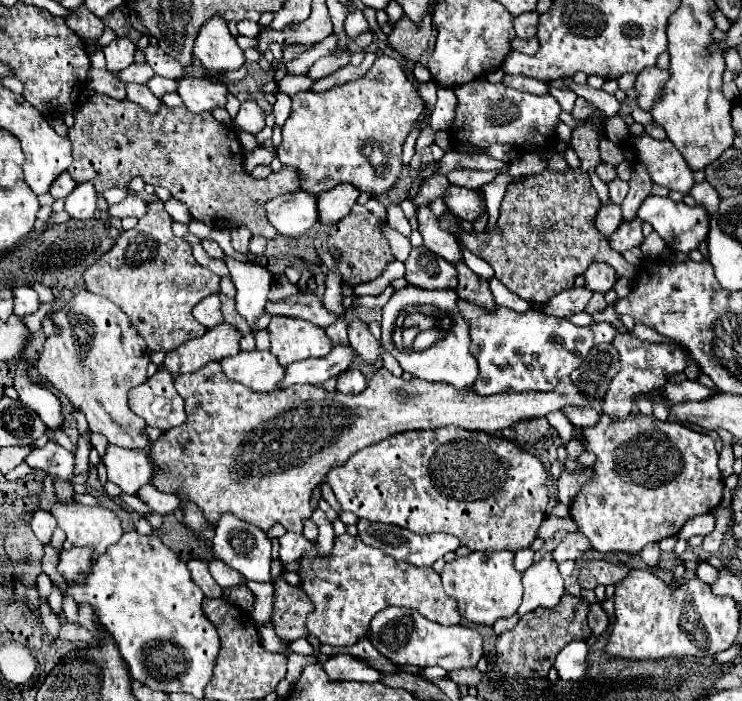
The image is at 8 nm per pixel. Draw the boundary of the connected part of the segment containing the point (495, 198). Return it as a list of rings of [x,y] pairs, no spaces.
[[[500,173],[492,182],[482,187],[489,215],[486,231],[492,231],[496,226],[500,205],[510,180],[511,177],[507,173]]]

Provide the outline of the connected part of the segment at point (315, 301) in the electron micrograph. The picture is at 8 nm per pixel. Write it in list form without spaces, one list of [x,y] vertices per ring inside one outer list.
[[[296,293],[284,301],[272,303],[268,301],[264,311],[268,315],[284,315],[284,317],[298,317],[304,321],[310,321],[314,325],[320,327],[328,327],[336,321],[336,315],[332,315],[320,301],[320,297],[316,297],[314,293]]]

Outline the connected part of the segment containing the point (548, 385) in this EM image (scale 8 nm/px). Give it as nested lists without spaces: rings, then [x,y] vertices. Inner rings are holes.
[[[458,301],[460,313],[470,323],[472,355],[480,365],[480,375],[470,387],[480,395],[492,395],[506,389],[514,391],[550,391],[556,383],[580,367],[582,359],[594,347],[594,335],[590,327],[576,327],[568,319],[548,317],[534,309],[526,313],[514,313],[506,307],[496,307],[494,313]]]

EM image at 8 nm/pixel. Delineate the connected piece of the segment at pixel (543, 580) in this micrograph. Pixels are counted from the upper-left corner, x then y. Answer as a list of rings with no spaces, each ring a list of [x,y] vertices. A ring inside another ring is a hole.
[[[552,553],[542,555],[532,567],[528,567],[522,575],[522,583],[524,599],[518,609],[518,617],[524,617],[538,607],[554,607],[564,595],[564,581]]]

